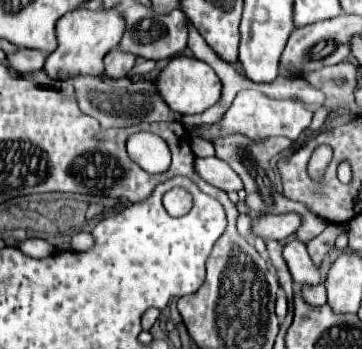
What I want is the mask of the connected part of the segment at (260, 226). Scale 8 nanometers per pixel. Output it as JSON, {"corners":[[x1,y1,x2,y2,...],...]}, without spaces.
{"corners":[[296,213,266,215,266,217,258,217,258,219,254,219,252,231,254,231,256,237,284,241,286,237,294,235,294,233,298,231,300,225,302,225,302,217,296,215]]}

